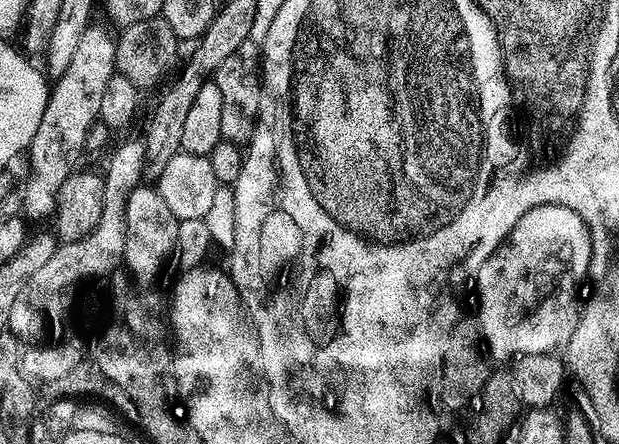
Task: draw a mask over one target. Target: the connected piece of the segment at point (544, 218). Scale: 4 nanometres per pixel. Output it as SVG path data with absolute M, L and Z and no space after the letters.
M534 205L530 211L521 215L519 222L508 233L505 243L500 245L498 249L495 249L492 254L487 255L477 265L477 271L479 271L479 274L475 277L475 285L479 288L477 318L486 348L488 350L491 348L499 357L515 359L522 354L529 353L554 354L556 351L566 347L581 316L581 301L579 305L579 297L575 292L579 289L579 280L584 280L587 277L587 269L590 266L591 240L589 239L589 231L587 230L587 225L581 219L581 215L577 215L577 211L573 211L568 205Z

